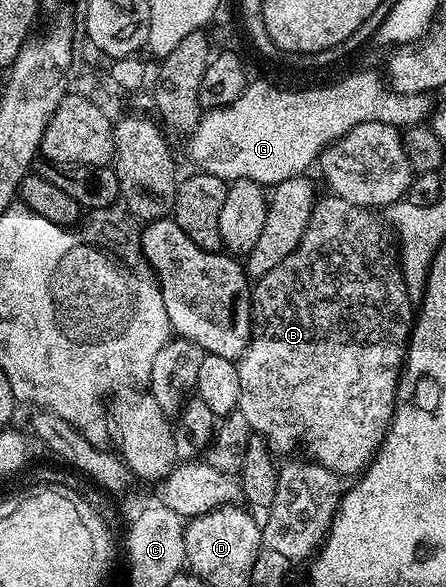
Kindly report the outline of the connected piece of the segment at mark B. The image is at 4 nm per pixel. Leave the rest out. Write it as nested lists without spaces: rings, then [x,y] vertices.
[[[325,194],[322,200],[320,197],[314,203],[307,222],[307,230],[303,234],[299,246],[295,246],[295,250],[291,250],[291,254],[287,254],[287,258],[283,258],[283,262],[279,262],[279,266],[275,266],[275,270],[260,277],[252,285],[249,341],[243,350],[241,359],[237,361],[239,370],[237,410],[247,418],[252,431],[263,437],[277,454],[289,452],[297,443],[301,443],[305,447],[304,455],[310,461],[323,465],[327,470],[336,472],[342,478],[356,477],[368,465],[378,446],[381,445],[385,432],[389,429],[389,423],[393,420],[393,410],[397,406],[397,383],[401,377],[401,367],[405,364],[405,351],[409,349],[409,334],[415,323],[415,304],[401,273],[398,257],[394,255],[394,241],[391,239],[386,225],[382,221],[381,225],[373,216],[376,215],[370,209],[361,208],[357,204],[347,202],[332,194]]]

